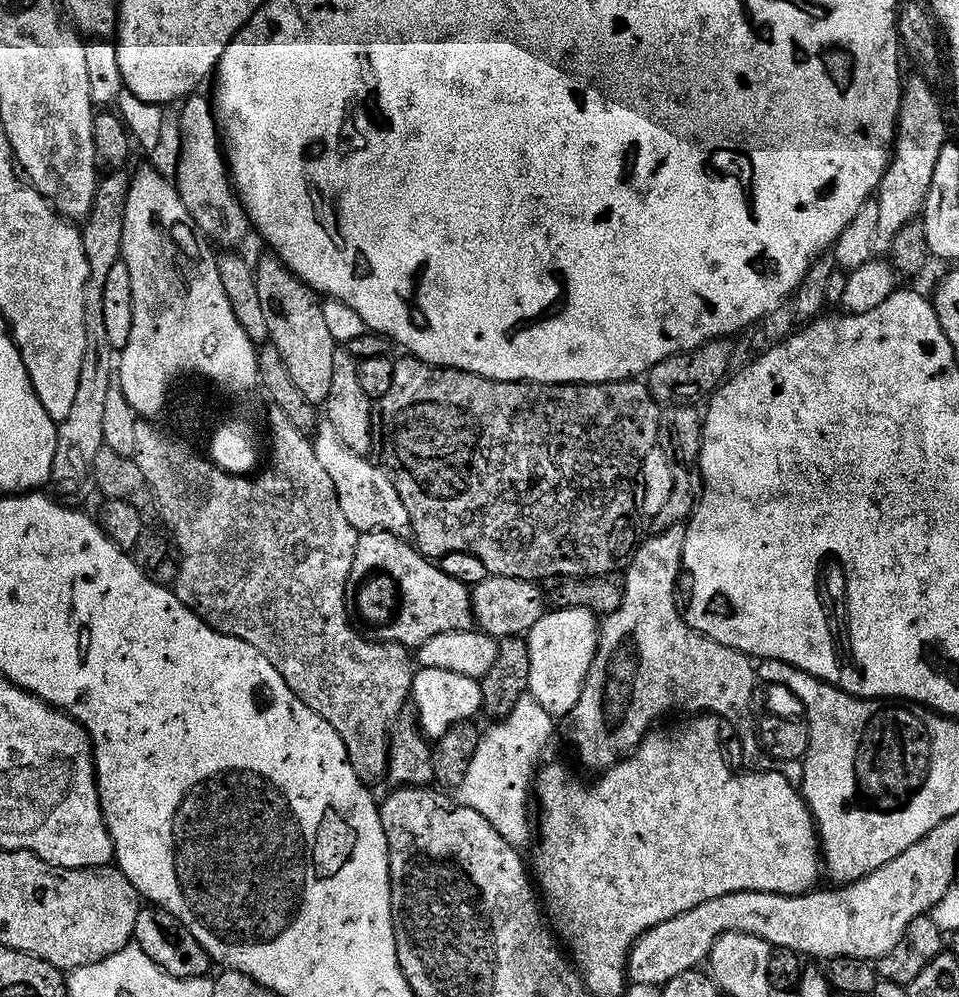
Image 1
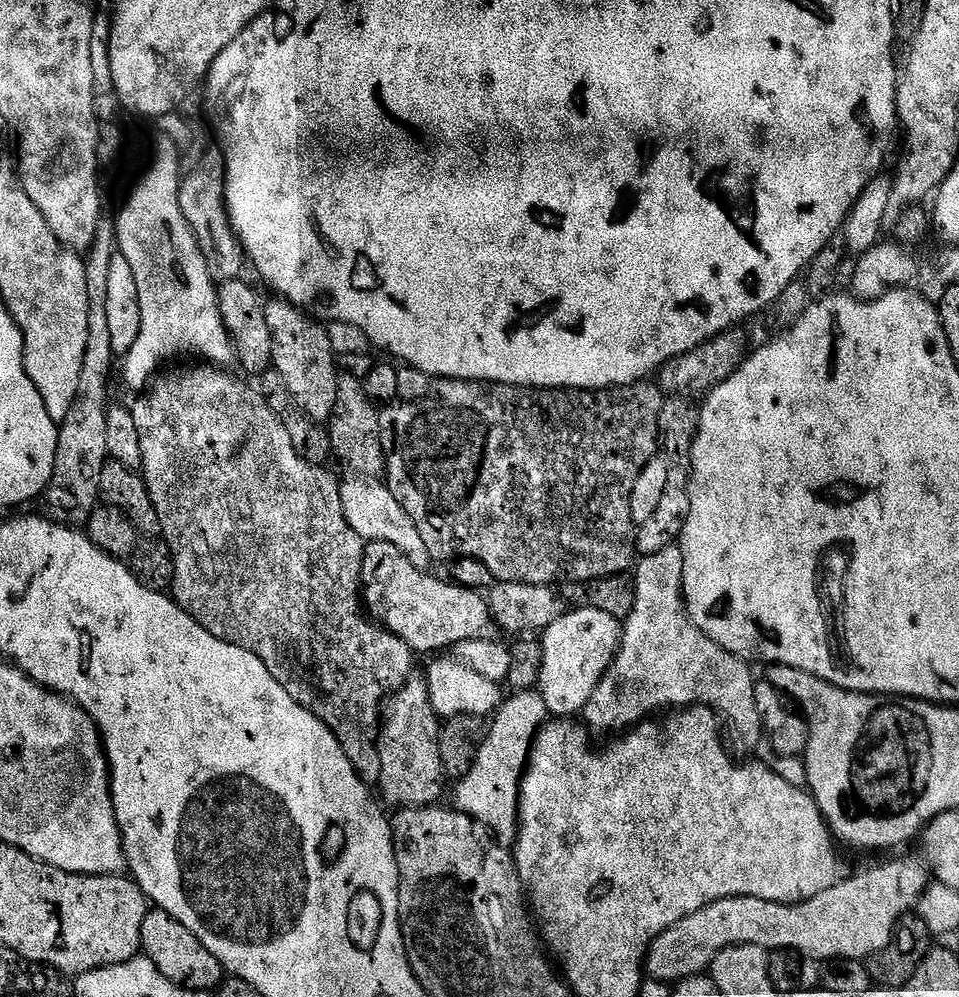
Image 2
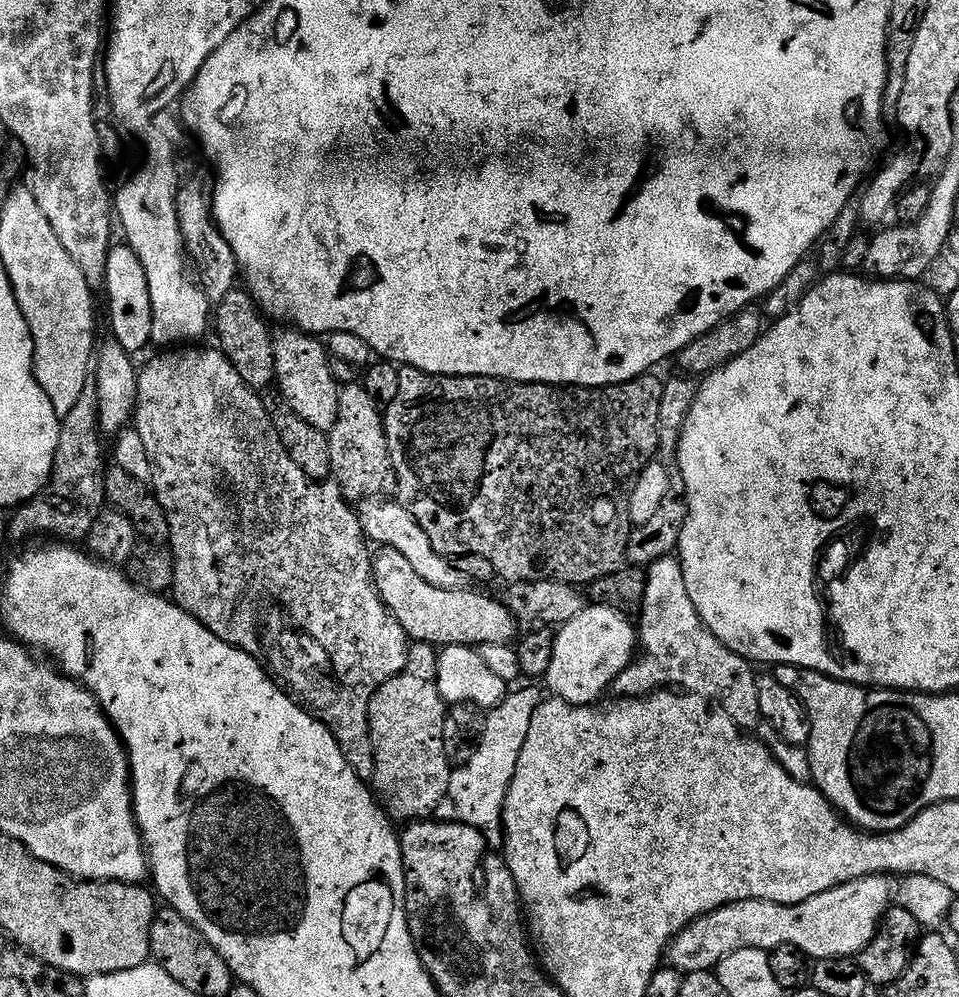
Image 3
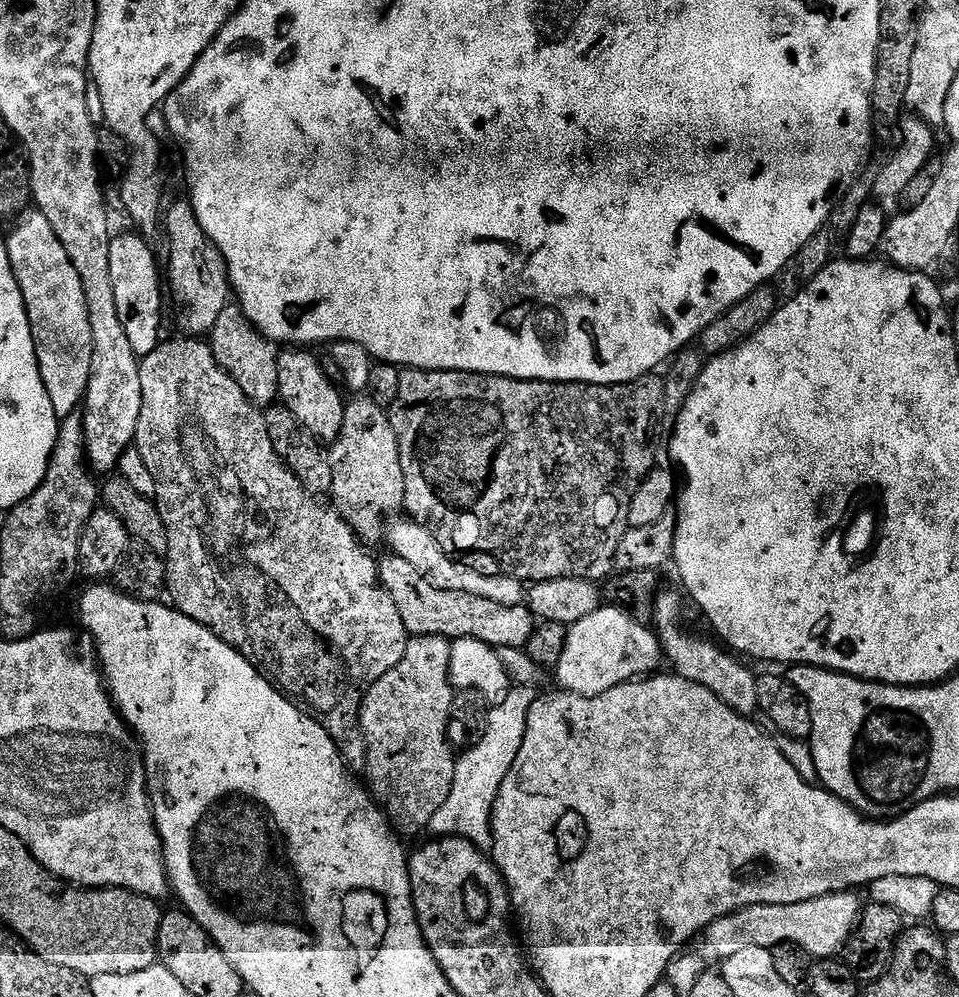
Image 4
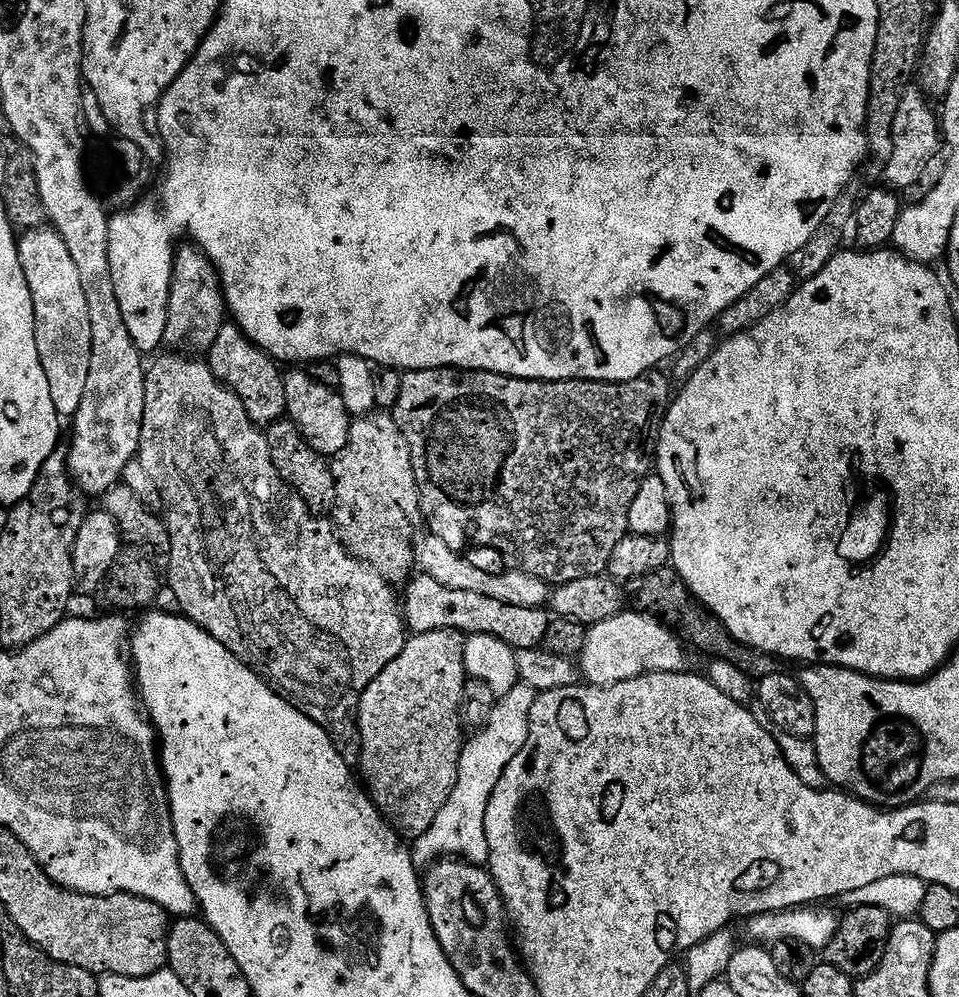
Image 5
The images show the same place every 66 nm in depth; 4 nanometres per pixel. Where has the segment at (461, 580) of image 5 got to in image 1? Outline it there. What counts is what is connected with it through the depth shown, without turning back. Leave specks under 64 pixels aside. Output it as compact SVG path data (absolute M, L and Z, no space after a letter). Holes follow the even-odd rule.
M327 420L317 425L312 441L318 462L325 467L326 474L330 476L335 486L342 514L357 532L363 534L384 531L400 539L407 539L411 535L412 523L405 503L402 502L401 495L398 494L391 477L383 467L374 466L370 462L371 459L358 455L350 446L346 446L340 439L338 430Z

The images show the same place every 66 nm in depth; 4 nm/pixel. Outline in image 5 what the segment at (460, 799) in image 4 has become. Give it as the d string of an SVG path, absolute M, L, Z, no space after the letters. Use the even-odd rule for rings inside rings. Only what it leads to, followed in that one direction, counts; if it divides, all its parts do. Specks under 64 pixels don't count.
M517 682L510 694L499 697L494 707L487 713L488 725L469 739L460 751L458 778L446 806L438 810L434 826L426 830L411 845L412 861L418 866L431 866L445 858L459 858L470 864L481 866L488 863L488 843L486 842L486 806L498 784L498 778L510 762L526 746L528 719L538 693L530 686Z

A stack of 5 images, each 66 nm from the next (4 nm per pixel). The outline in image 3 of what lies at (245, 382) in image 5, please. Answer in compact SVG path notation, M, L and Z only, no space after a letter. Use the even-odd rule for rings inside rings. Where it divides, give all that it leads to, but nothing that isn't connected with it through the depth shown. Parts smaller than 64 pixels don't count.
M233 290L215 305L214 332L216 328L216 336L220 339L218 347L224 353L224 357L234 366L234 370L238 370L238 374L242 374L242 382L246 382L246 386L257 390L271 389L276 378L274 346L272 345L274 336L271 331L268 333L268 327L270 327L269 321L262 315L256 301L247 290Z

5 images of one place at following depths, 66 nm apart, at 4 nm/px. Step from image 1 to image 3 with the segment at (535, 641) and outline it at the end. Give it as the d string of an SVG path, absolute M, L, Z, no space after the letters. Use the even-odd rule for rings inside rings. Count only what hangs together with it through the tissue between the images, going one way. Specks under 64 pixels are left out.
M605 604L585 606L578 618L559 625L555 633L554 658L550 658L550 670L546 683L553 697L571 704L595 705L596 700L631 666L638 655L638 628L625 613L610 610Z

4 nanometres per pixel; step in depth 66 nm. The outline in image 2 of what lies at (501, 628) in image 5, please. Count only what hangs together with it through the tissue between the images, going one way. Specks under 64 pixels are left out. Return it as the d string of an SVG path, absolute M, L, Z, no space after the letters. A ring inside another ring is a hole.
M390 542L369 543L364 549L364 565L360 575L363 607L370 613L373 621L382 621L383 627L398 638L402 638L402 642L406 642L406 646L416 654L420 652L440 654L445 651L443 648L450 650L462 642L497 639L496 620L488 609L487 599L477 589L463 588L460 584L452 583L451 579L439 580L431 574L431 571L420 571L415 568L410 558Z

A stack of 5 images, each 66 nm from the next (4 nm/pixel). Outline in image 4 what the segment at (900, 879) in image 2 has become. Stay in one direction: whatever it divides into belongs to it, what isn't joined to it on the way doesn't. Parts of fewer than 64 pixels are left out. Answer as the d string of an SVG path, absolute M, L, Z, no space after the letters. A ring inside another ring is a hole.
M855 891L831 892L828 896L819 896L797 904L763 904L750 906L731 916L720 918L699 937L698 953L705 962L729 960L734 954L753 946L773 949L779 944L794 942L802 946L813 958L832 958L852 939L856 926L860 922L862 903Z

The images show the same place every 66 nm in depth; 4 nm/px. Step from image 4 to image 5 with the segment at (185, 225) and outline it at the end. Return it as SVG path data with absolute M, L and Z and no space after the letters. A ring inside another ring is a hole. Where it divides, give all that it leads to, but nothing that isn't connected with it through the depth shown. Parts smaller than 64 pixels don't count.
M181 243L172 259L172 285L168 295L168 325L164 344L176 354L207 354L226 323L224 289L208 255L191 243Z

